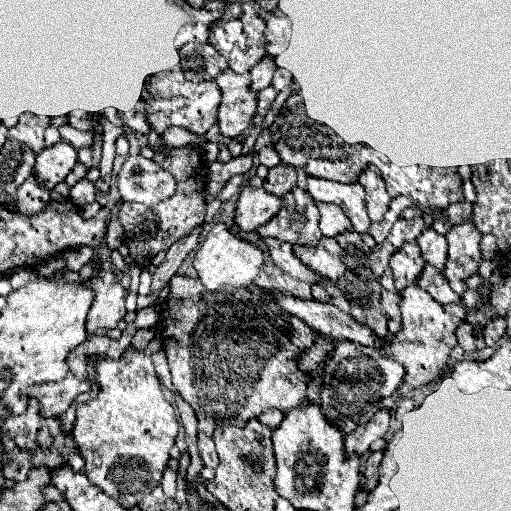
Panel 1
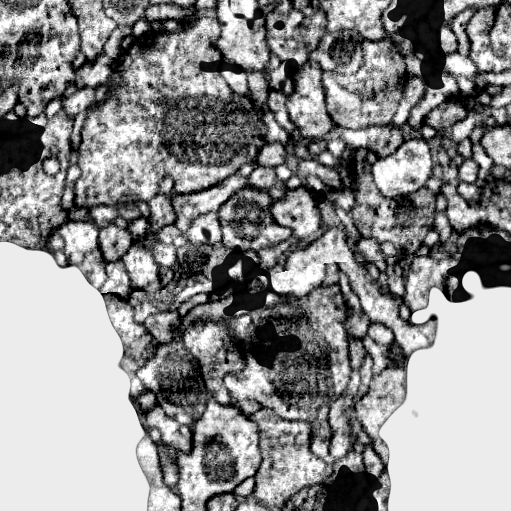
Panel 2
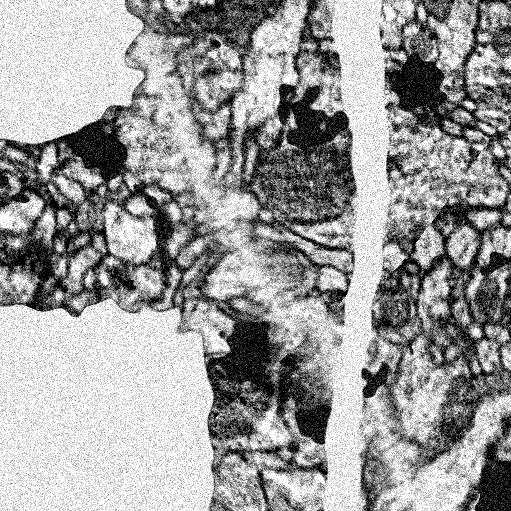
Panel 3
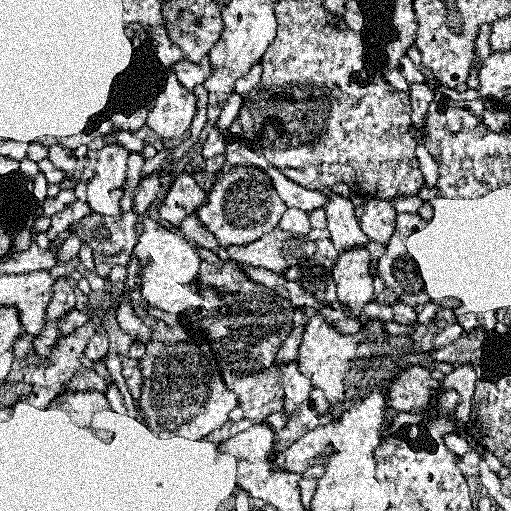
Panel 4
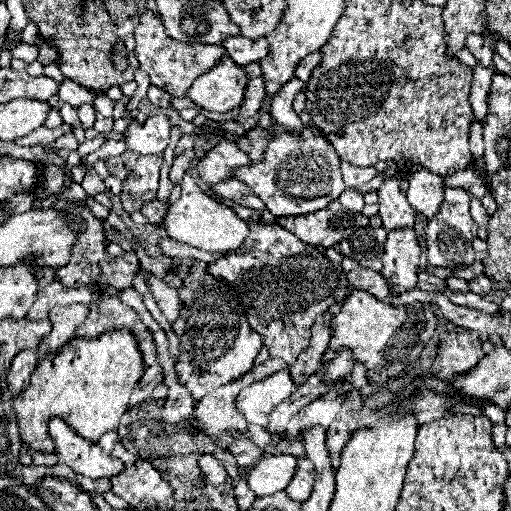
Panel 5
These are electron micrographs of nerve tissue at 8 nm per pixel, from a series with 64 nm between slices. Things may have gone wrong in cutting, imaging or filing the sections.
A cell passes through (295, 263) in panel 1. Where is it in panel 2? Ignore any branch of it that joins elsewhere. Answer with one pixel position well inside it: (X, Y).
(268, 256)

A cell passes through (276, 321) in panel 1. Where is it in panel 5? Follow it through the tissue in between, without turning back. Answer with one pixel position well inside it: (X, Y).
(218, 343)

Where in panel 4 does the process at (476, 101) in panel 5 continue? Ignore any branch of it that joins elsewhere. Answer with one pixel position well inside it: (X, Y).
(422, 95)

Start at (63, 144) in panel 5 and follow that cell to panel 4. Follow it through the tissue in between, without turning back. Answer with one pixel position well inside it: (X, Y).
(40, 183)

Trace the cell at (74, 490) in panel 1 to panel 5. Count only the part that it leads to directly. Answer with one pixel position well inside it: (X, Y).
(87, 459)

